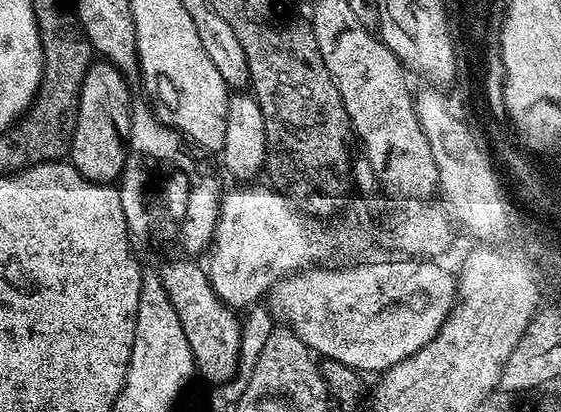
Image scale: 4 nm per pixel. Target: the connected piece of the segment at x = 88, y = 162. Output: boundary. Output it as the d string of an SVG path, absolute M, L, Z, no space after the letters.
M95 60L87 69L87 75L81 84L77 124L71 141L69 162L75 166L81 176L85 176L91 182L114 183L122 175L127 163L127 141L131 135L131 108L133 105L131 90L127 87L127 82L128 79L114 64L106 60Z

